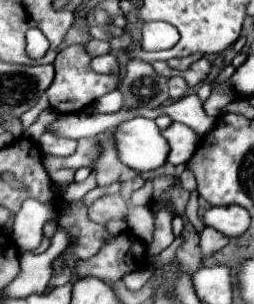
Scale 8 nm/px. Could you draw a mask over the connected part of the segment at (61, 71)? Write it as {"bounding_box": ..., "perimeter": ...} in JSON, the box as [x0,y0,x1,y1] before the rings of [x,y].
{"bounding_box":[46,44,118,114],"perimeter":[[[74,44],[74,46],[60,50],[60,54],[54,60],[54,68],[56,68],[56,78],[54,78],[54,82],[52,82],[52,86],[48,88],[46,94],[48,94],[50,106],[58,114],[70,114],[70,112],[84,110],[94,100],[116,90],[116,86],[118,86],[118,76],[114,76],[114,74],[94,74],[94,70],[90,68],[90,56],[88,56],[84,44]]]}

